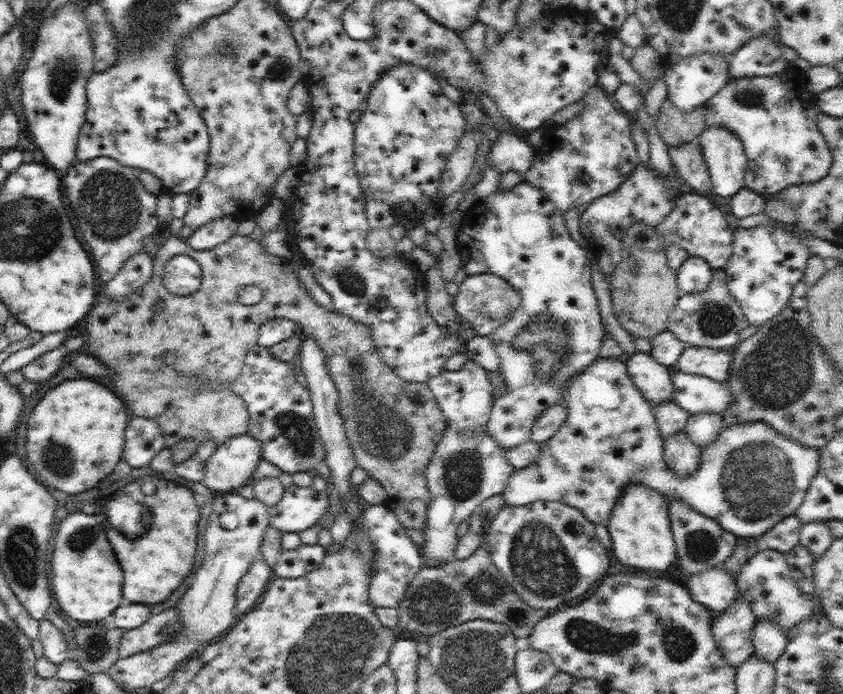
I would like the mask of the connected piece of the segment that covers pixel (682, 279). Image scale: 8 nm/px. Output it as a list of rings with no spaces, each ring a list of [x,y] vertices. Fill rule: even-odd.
[[[688,256],[678,268],[677,284],[681,294],[702,293],[708,289],[713,278],[713,269],[700,256]]]

